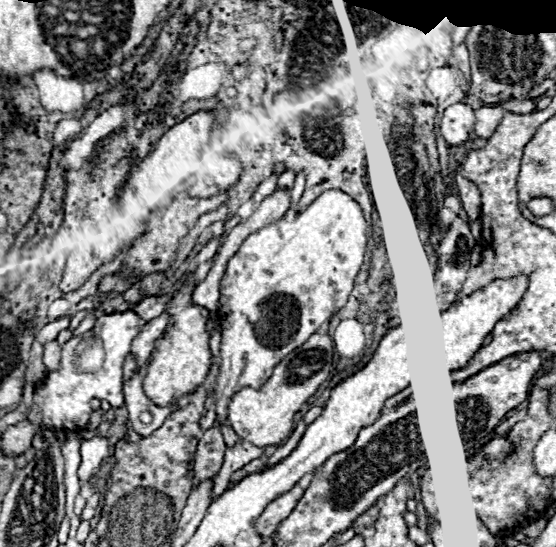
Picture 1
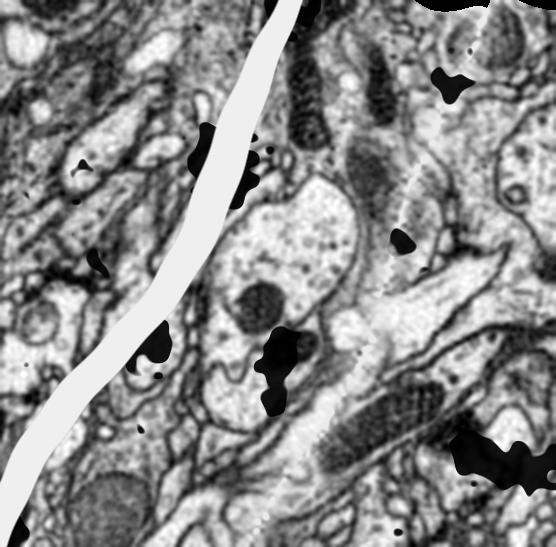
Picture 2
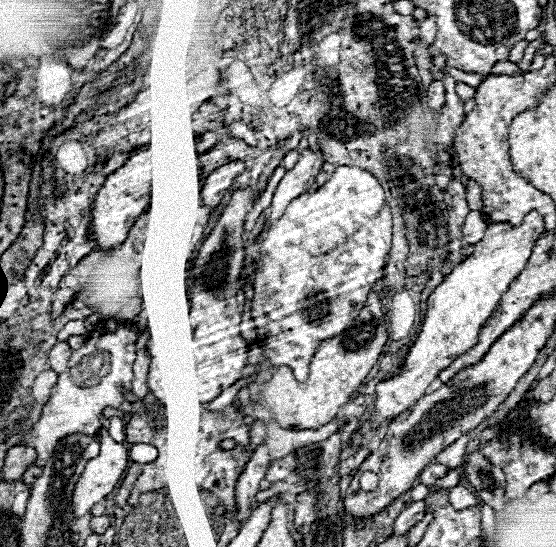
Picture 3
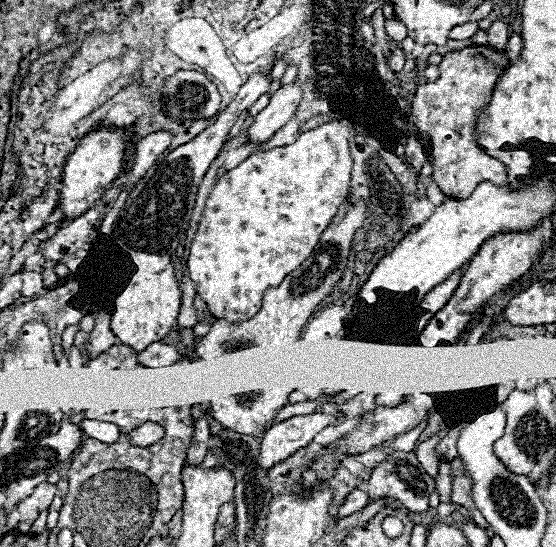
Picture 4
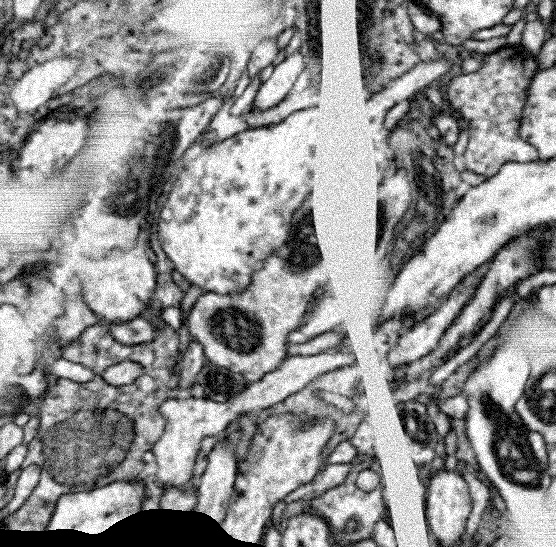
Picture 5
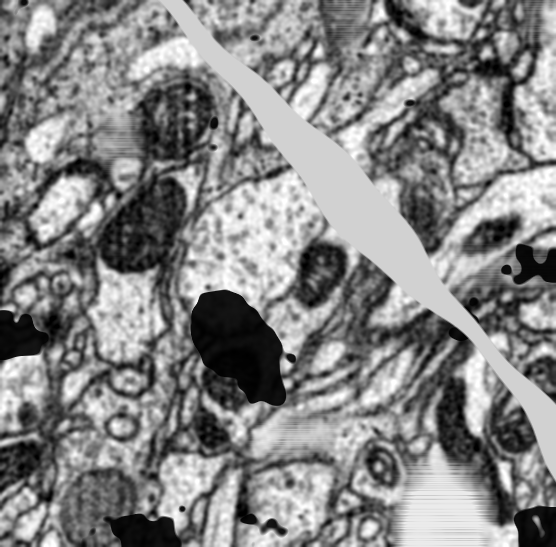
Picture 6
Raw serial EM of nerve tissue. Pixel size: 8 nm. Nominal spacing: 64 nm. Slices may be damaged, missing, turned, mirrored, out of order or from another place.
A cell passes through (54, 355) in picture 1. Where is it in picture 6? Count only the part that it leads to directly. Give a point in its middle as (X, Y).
(26, 295)

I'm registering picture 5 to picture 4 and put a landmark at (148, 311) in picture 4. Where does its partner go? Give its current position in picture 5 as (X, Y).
(125, 285)

